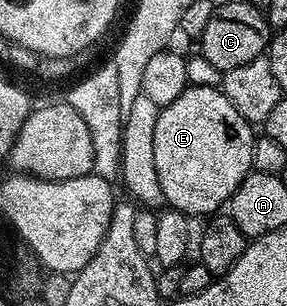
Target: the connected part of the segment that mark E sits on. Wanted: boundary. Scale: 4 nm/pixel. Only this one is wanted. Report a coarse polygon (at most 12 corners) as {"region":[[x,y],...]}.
{"region":[[220,87],[160,109],[164,203],[224,209],[253,171],[254,125]]}

